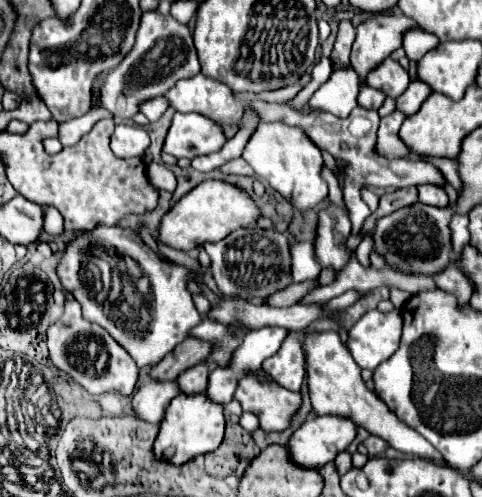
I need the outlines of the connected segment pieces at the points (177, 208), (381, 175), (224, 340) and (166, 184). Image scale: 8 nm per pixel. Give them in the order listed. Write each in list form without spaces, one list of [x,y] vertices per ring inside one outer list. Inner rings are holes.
[[[206,180],[190,190],[184,198],[180,198],[160,220],[156,230],[156,240],[176,248],[176,250],[192,250],[202,246],[204,242],[218,242],[230,232],[248,226],[250,222],[260,218],[260,210],[254,206],[250,196],[240,188],[218,180]]]
[[[252,102],[260,112],[260,120],[284,120],[290,126],[300,126],[310,140],[330,152],[334,158],[340,158],[346,164],[346,184],[344,184],[344,202],[350,210],[350,220],[352,220],[352,232],[356,234],[362,226],[362,222],[370,216],[370,208],[366,208],[364,200],[360,198],[360,188],[362,186],[376,186],[376,188],[408,188],[408,186],[418,186],[418,184],[436,184],[442,186],[442,174],[438,168],[434,168],[430,162],[410,162],[410,160],[386,160],[374,152],[374,142],[376,142],[376,130],[378,130],[378,112],[368,112],[364,108],[354,108],[348,118],[338,118],[326,111],[316,111],[314,114],[300,114],[300,110],[288,108],[286,104],[266,104],[266,102]],[[360,118],[358,124],[352,126],[352,120]]]
[[[202,320],[198,326],[190,330],[188,336],[212,344],[212,350],[206,362],[214,362],[216,366],[228,366],[232,362],[234,350],[240,346],[240,338],[236,334],[232,334],[226,326],[210,320]]]
[[[152,162],[146,166],[146,174],[150,178],[150,182],[160,188],[160,190],[168,190],[168,192],[174,192],[176,188],[176,176],[174,172],[164,166],[164,164],[158,164],[158,162]]]

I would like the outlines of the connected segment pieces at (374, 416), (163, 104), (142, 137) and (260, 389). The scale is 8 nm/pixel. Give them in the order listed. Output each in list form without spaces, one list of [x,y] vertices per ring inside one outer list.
[[[336,332],[310,334],[302,348],[308,358],[308,388],[310,388],[312,408],[316,410],[316,414],[348,416],[348,420],[350,418],[356,420],[358,428],[364,428],[366,432],[382,438],[384,442],[388,442],[388,446],[392,446],[402,454],[414,454],[418,458],[428,458],[438,464],[444,462],[440,452],[436,452],[432,444],[428,444],[420,434],[416,434],[412,428],[402,424],[402,420],[374,392],[366,388],[364,380],[360,378],[360,366],[356,366],[350,352],[346,352]]]
[[[158,96],[158,98],[152,98],[152,100],[144,102],[144,104],[140,106],[140,112],[146,114],[146,118],[148,118],[150,122],[156,122],[156,120],[164,114],[166,108],[168,108],[168,100],[164,100],[164,96]]]
[[[118,124],[110,140],[110,148],[118,158],[144,156],[148,146],[150,146],[150,138],[142,126]]]
[[[240,378],[236,386],[236,400],[244,410],[254,412],[260,420],[260,428],[284,430],[290,424],[292,414],[300,406],[300,392],[286,390],[274,382],[258,382],[256,378]]]

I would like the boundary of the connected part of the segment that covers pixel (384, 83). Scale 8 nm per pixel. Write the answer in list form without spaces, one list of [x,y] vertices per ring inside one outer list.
[[[386,58],[372,72],[368,72],[368,76],[364,78],[364,84],[382,90],[390,98],[396,98],[410,84],[410,76],[398,62],[394,62],[392,58]]]

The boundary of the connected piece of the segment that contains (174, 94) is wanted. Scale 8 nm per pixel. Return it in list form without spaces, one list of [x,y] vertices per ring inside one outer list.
[[[204,74],[180,80],[170,92],[166,92],[166,98],[178,112],[198,112],[222,126],[238,124],[244,108],[244,102],[236,100],[226,84]]]

